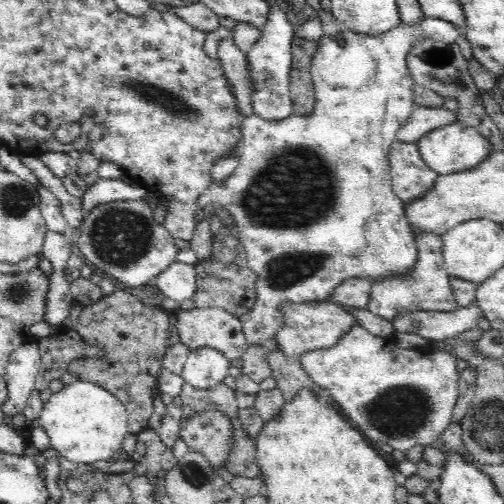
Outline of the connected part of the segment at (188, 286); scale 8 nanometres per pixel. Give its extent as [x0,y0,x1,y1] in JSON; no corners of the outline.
[157,262,197,305]

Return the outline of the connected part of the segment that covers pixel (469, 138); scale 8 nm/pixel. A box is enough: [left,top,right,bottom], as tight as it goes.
[417,120,494,175]

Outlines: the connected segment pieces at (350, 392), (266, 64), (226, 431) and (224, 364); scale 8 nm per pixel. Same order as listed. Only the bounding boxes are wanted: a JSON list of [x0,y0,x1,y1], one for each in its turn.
[[298,324,459,452],[247,4,296,121],[180,410,232,468],[181,346,231,389]]

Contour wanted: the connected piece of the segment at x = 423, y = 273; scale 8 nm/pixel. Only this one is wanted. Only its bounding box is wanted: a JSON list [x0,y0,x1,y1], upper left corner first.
[366,227,459,320]

